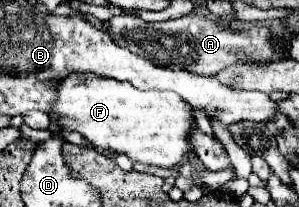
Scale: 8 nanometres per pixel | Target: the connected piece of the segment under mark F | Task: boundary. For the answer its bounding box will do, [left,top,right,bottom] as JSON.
[49,74,195,168]

